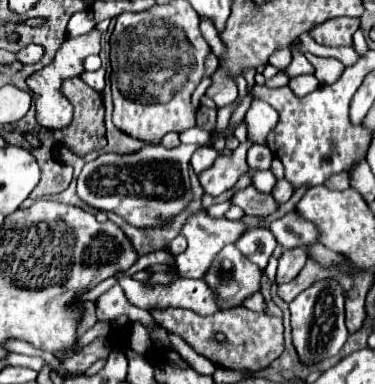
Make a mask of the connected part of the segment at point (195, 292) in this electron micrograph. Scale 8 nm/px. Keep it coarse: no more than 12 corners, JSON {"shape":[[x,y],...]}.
{"shape":[[118,272],[126,298],[144,310],[219,308],[204,280],[144,286]]}

